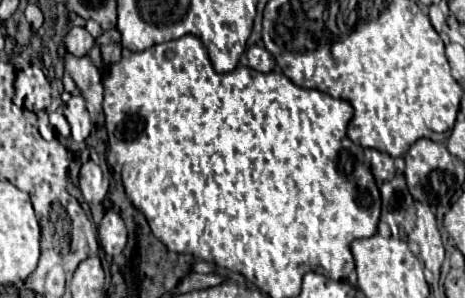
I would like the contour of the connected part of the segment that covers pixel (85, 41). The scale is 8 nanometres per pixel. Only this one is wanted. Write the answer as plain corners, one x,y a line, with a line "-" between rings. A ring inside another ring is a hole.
71,27
69,33
65,35
65,47
75,57
87,55
89,49
93,47
93,43
95,43
95,39
87,33
85,27

